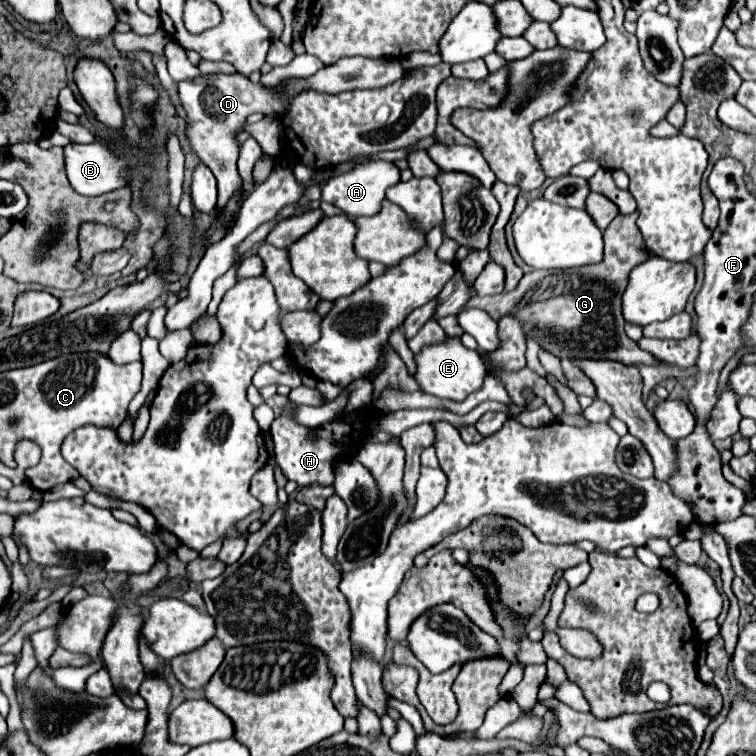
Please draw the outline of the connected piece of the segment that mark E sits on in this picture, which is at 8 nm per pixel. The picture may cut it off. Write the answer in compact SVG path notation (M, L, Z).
M446 338L440 344L430 344L424 346L416 356L416 382L420 386L422 392L438 396L438 398L448 398L448 400L464 400L470 392L478 390L484 382L486 366L480 360L480 354L476 350L468 350L466 346L462 346L460 338Z

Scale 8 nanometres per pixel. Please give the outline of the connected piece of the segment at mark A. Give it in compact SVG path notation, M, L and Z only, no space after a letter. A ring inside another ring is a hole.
M384 160L362 162L356 164L352 170L330 178L322 186L322 200L334 204L336 208L340 208L350 216L374 216L376 210L380 210L380 202L384 200L386 188L396 184L398 180L400 180L400 170L392 162L384 162Z

